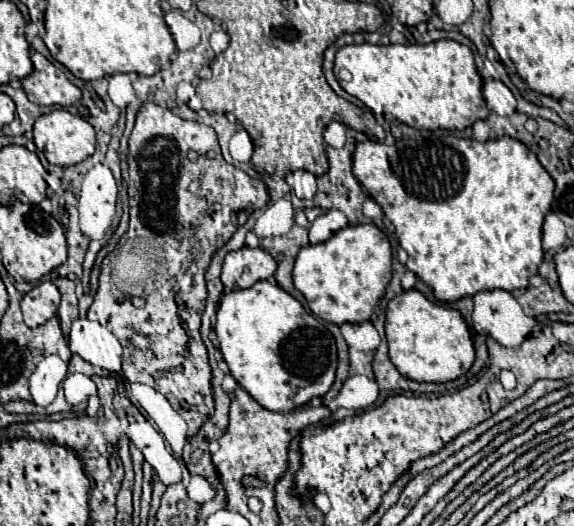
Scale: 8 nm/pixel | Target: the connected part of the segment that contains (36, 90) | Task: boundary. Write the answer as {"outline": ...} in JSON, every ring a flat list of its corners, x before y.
{"outline":[[30,52,34,72,22,80,22,88,26,96,40,106,72,106,82,94,80,90,66,78,62,70,58,70,50,60,46,60,38,52]]}

